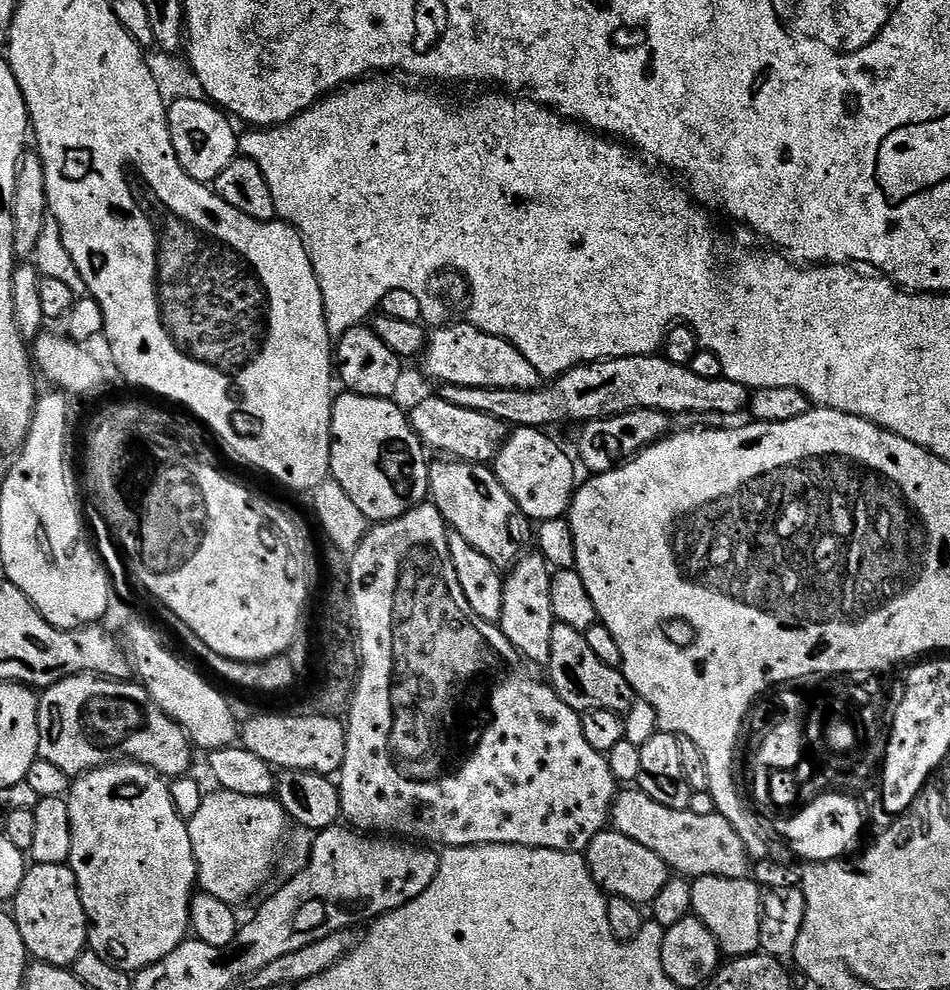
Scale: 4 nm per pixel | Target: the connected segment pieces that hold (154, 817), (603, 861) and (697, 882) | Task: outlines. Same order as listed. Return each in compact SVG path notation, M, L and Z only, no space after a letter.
M113 762L102 764L98 768L91 768L84 775L75 777L71 781L70 791L66 799L70 810L70 830L72 831L72 845L70 846L68 864L76 879L76 889L80 891L82 906L88 919L88 948L108 957L109 960L119 964L121 968L129 970L149 968L154 962L166 958L166 954L173 952L178 945L183 944L189 935L192 919L192 897L198 884L197 864L194 847L190 842L188 820L176 809L174 798L171 797L169 781L145 764Z
M605 830L597 834L588 843L586 859L588 873L595 878L608 896L621 896L637 906L651 905L658 890L670 878L668 863L658 858L654 850L646 850L642 842L634 842L634 838L626 838L626 834L615 830Z
M698 876L692 880L692 912L710 930L717 944L725 953L733 957L751 956L760 948L760 898L761 885L756 885L752 878L724 878L722 876Z

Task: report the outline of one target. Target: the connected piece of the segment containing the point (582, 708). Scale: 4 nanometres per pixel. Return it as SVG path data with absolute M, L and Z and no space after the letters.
M556 623L550 634L550 658L546 665L547 679L552 688L570 706L581 714L590 710L610 710L625 714L634 701L634 693L628 679L615 663L598 658L591 649L585 633L574 630L574 626Z

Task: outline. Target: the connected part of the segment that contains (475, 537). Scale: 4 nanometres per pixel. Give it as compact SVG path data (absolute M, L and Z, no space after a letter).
M433 463L428 469L428 490L431 503L435 504L452 532L462 534L462 538L466 538L466 542L470 542L470 546L474 546L474 550L486 554L486 558L490 558L490 562L494 562L496 568L511 569L525 551L526 545L524 543L527 540L529 543L530 537L533 535L533 521L529 520L528 515L518 507L514 498L510 498L510 494L506 494L506 486L502 486L502 482L497 478L495 471L487 463L444 463L448 464Z

